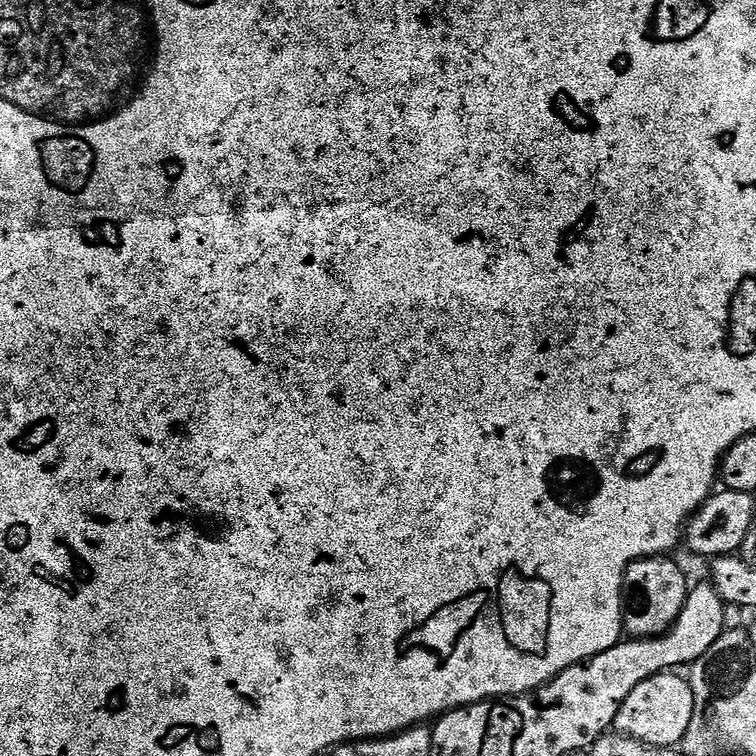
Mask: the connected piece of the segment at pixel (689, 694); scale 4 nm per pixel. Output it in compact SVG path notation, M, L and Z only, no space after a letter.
M675 671L659 672L654 678L646 678L634 690L630 698L622 702L622 710L616 715L615 731L655 748L675 749L690 730L690 718L694 718L694 690L687 679Z

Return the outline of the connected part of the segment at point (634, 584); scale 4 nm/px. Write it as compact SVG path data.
M671 555L646 556L624 572L622 619L624 632L632 638L662 636L678 618L690 591L688 576L672 561Z

